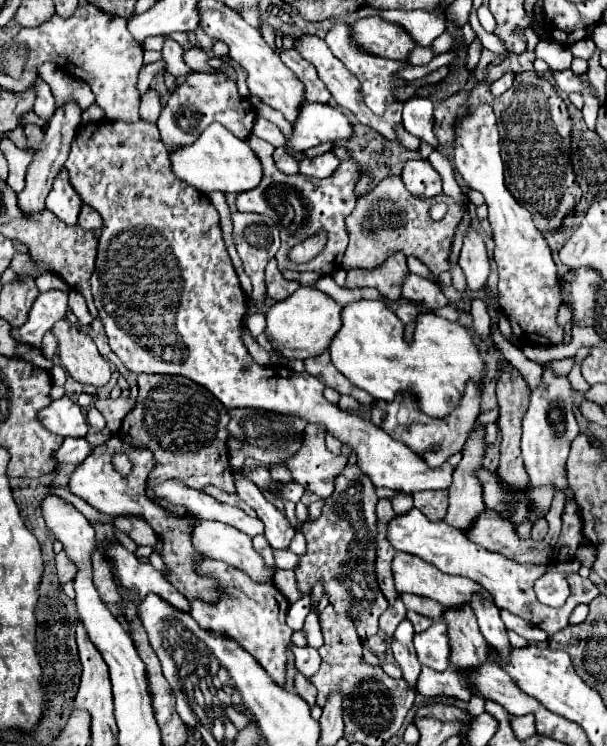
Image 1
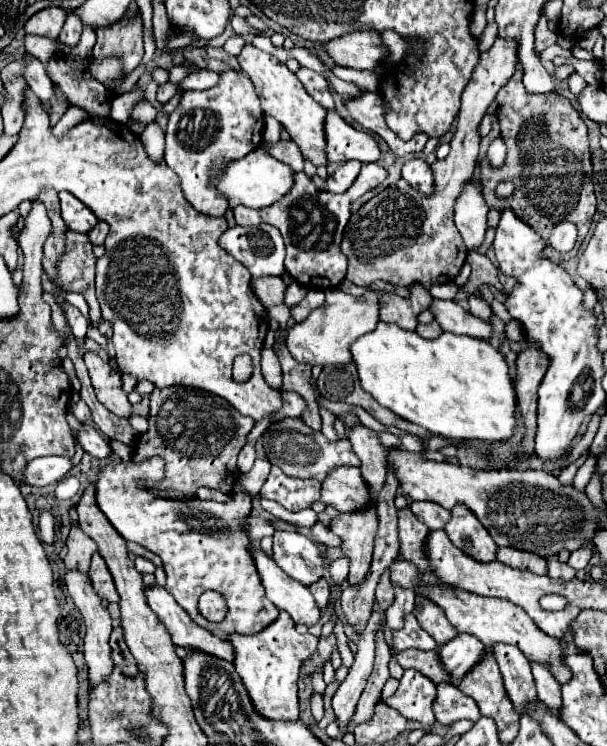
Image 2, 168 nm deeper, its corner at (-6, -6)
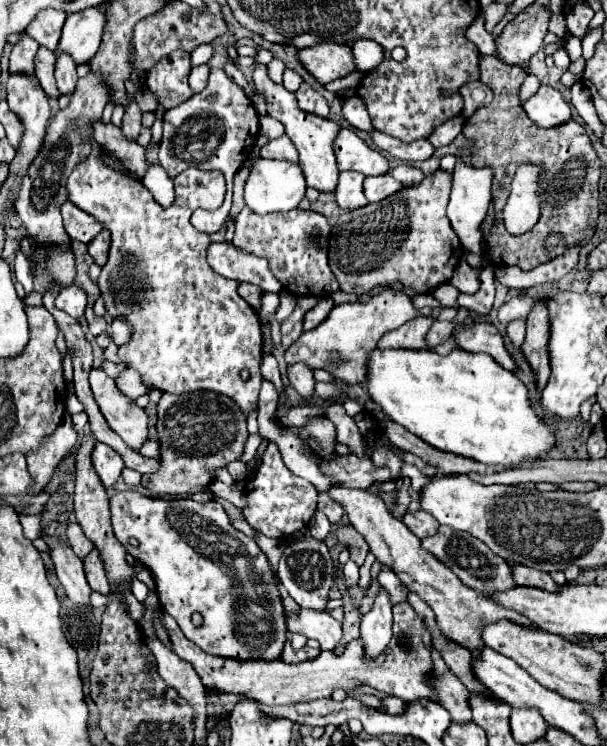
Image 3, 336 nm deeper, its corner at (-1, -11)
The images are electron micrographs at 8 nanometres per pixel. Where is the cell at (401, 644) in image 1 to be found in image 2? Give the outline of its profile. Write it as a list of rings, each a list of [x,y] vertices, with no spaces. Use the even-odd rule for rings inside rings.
[[[406,669],[400,687],[390,699],[384,699],[384,703],[402,713],[406,719],[432,727],[436,723],[432,711],[434,699],[436,699],[436,685],[422,673]]]

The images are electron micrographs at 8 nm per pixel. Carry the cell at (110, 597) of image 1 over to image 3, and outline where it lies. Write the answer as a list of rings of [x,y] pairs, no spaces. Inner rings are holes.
[[[91,550],[89,556],[83,560],[83,564],[85,564],[85,576],[87,576],[87,582],[89,582],[91,590],[101,592],[101,594],[109,594],[109,582],[107,582],[99,552]]]

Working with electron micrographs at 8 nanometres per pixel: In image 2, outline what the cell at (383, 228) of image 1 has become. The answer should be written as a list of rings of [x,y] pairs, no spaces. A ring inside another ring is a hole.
[[[498,37],[494,45],[480,55],[480,63],[476,65],[472,79],[462,95],[458,129],[450,141],[452,151],[444,161],[432,163],[432,197],[414,191],[404,179],[400,179],[352,213],[342,239],[342,253],[348,257],[348,281],[354,285],[370,285],[372,281],[382,279],[404,287],[420,283],[430,289],[436,283],[450,283],[458,275],[466,261],[468,249],[462,243],[458,229],[454,227],[454,201],[458,199],[464,183],[474,175],[480,151],[480,137],[476,131],[496,93],[516,71],[516,49],[518,45],[512,39]]]

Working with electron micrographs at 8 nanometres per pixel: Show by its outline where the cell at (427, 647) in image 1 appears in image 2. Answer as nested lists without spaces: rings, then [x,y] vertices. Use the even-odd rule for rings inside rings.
[[[466,633],[438,647],[440,661],[446,667],[446,671],[454,677],[454,681],[460,681],[468,671],[472,671],[474,663],[478,663],[478,659],[486,655],[486,651],[488,649],[480,639]]]

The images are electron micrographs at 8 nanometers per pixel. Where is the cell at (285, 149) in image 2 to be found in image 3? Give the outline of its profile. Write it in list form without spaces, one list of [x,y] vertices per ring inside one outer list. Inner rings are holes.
[[[281,136],[277,140],[269,140],[265,146],[261,146],[261,156],[263,158],[273,158],[273,160],[287,160],[287,162],[297,162],[299,154],[293,146],[293,142],[289,140],[289,136]]]

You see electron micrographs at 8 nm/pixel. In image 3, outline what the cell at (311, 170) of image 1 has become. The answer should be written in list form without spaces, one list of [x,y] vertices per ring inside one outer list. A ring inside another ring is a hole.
[[[341,172],[339,174],[339,182],[335,188],[335,200],[341,208],[355,210],[355,208],[369,204],[363,196],[363,178],[365,176],[361,176],[357,172]]]

